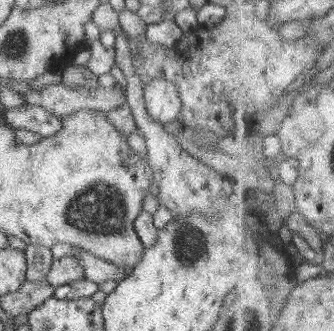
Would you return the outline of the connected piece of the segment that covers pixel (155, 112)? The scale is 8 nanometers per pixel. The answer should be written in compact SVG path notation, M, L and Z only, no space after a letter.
M163 77L144 84L144 105L153 120L166 124L180 121L182 102L175 82Z

